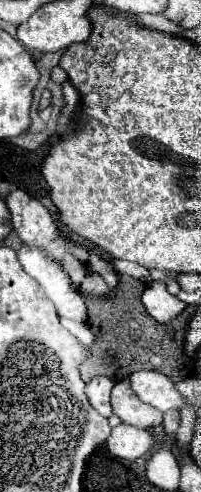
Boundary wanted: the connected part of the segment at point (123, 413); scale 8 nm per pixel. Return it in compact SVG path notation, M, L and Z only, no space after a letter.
M127 378L119 380L111 392L111 406L113 414L117 414L125 424L153 428L163 422L163 414L159 410L143 404L135 392L131 390L131 382Z

